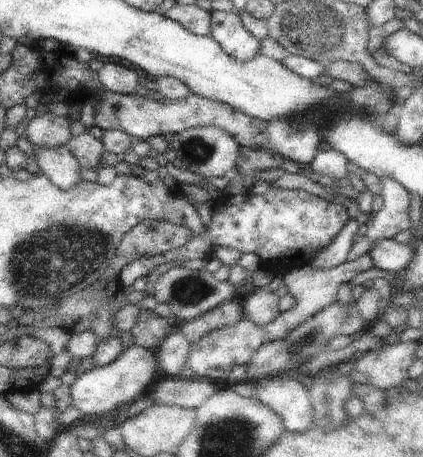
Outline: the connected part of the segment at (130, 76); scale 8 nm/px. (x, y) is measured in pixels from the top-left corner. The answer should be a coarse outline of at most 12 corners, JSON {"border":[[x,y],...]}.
{"border":[[106,62],[97,72],[110,92],[135,95],[136,70]]}

